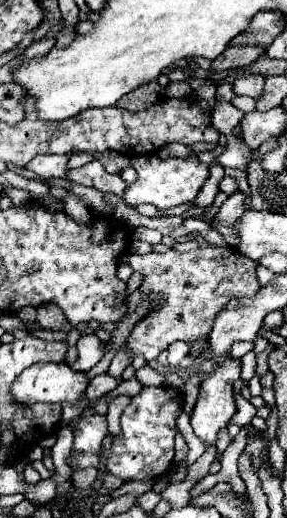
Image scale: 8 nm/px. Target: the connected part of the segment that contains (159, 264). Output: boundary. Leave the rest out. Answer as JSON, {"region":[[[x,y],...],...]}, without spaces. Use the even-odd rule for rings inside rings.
{"region":[[[199,247],[195,251],[189,253],[177,253],[173,249],[169,249],[167,253],[159,255],[159,253],[147,253],[147,255],[129,255],[129,265],[145,275],[145,283],[157,283],[163,277],[163,299],[167,301],[167,305],[163,305],[159,311],[151,311],[143,321],[139,321],[135,325],[135,329],[131,331],[131,337],[127,339],[127,345],[131,347],[133,355],[145,355],[147,363],[157,359],[157,355],[167,349],[171,343],[175,341],[185,341],[185,343],[193,343],[205,335],[209,335],[215,317],[221,309],[227,307],[227,303],[231,299],[241,299],[241,297],[251,297],[255,295],[255,291],[261,287],[257,281],[257,261],[241,255],[239,251],[235,251],[235,247]]]}

